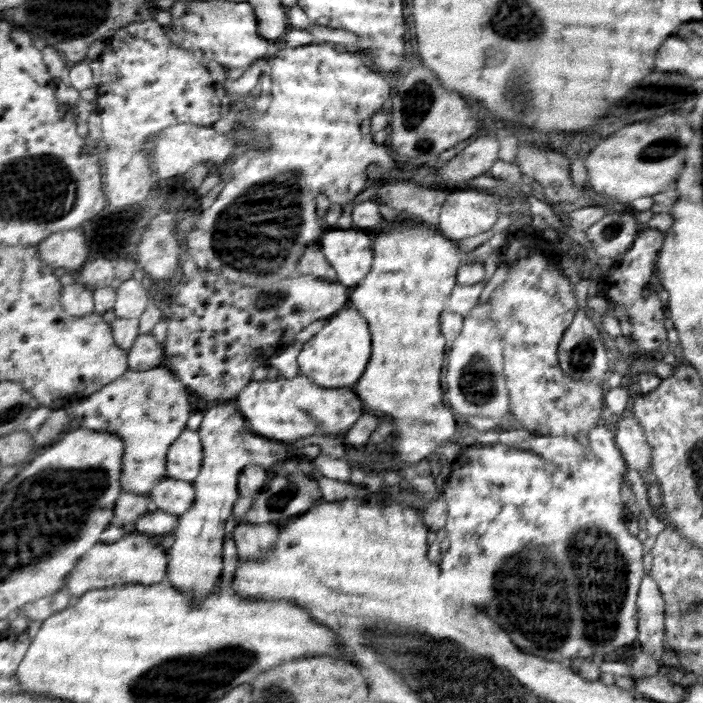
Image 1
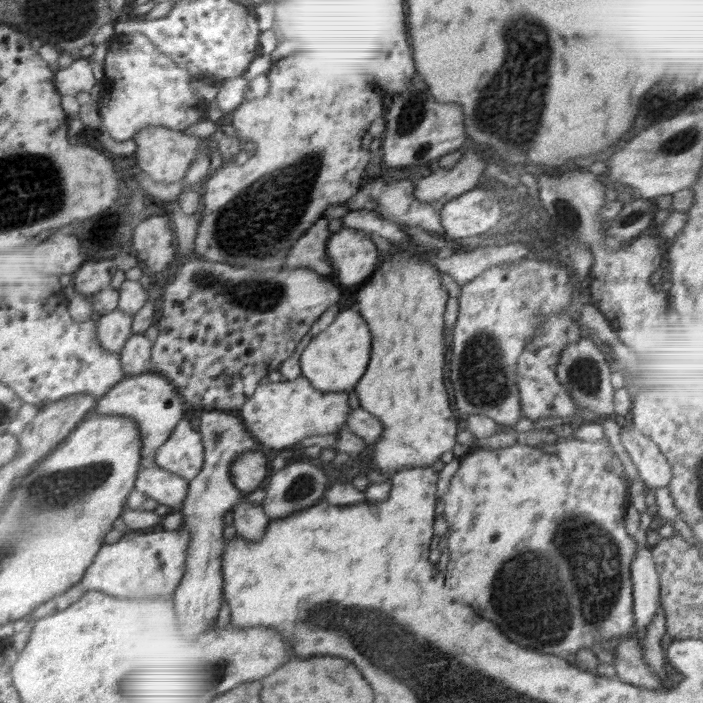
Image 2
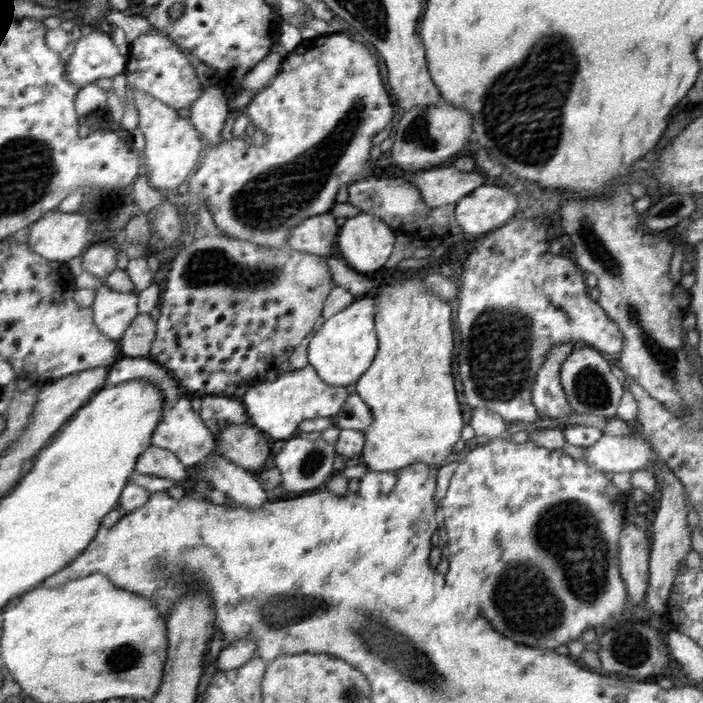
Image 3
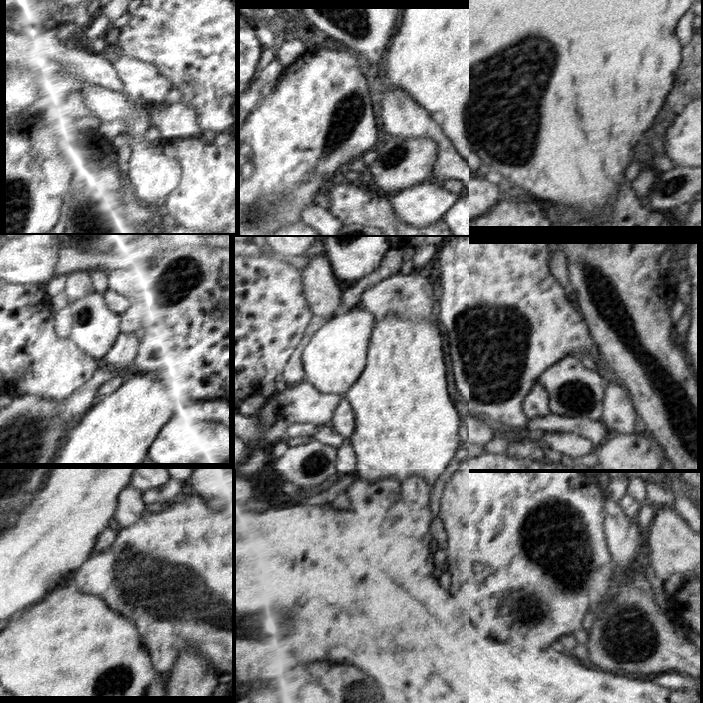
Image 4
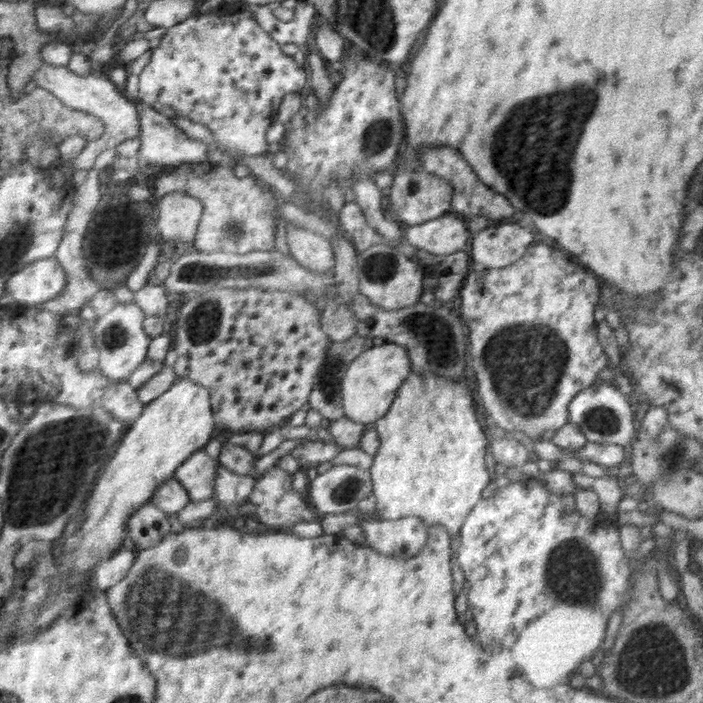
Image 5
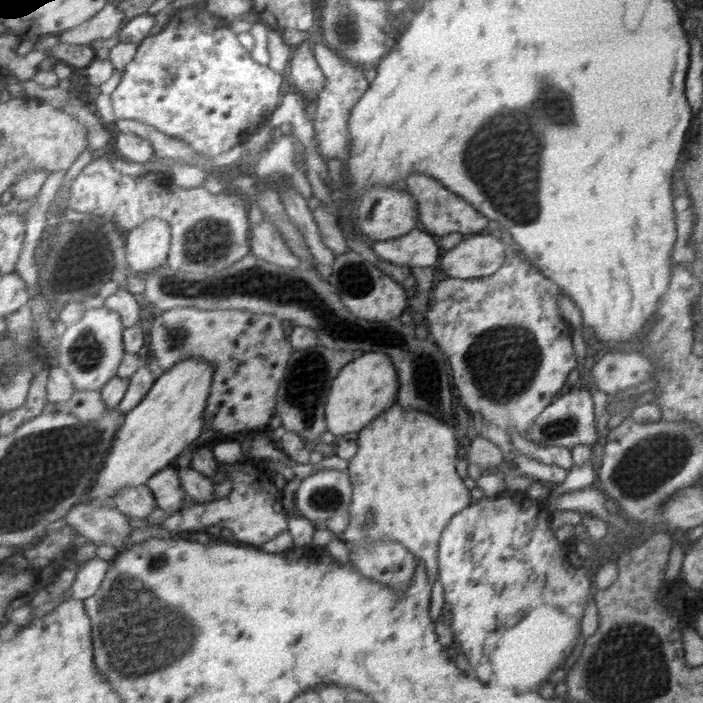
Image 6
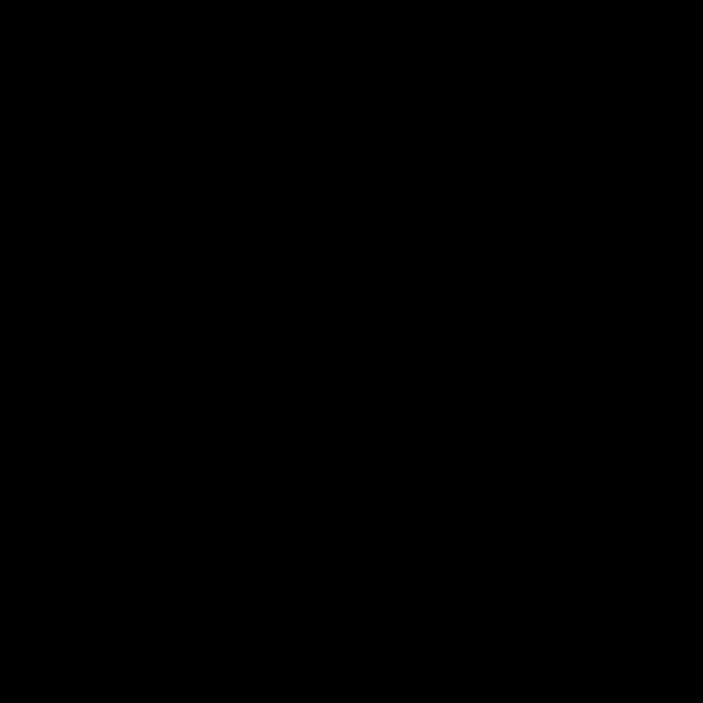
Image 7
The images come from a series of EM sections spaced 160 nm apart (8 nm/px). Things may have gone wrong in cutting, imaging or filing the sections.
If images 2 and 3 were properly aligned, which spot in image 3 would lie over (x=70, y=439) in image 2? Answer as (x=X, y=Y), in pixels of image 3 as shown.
(x=74, y=417)

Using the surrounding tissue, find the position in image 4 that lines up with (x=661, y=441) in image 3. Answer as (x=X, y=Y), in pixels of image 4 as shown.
(x=649, y=443)

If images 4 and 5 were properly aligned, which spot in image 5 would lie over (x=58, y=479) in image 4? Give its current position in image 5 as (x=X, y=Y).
(x=82, y=501)

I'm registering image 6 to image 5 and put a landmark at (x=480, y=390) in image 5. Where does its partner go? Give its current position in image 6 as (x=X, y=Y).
(x=455, y=399)

